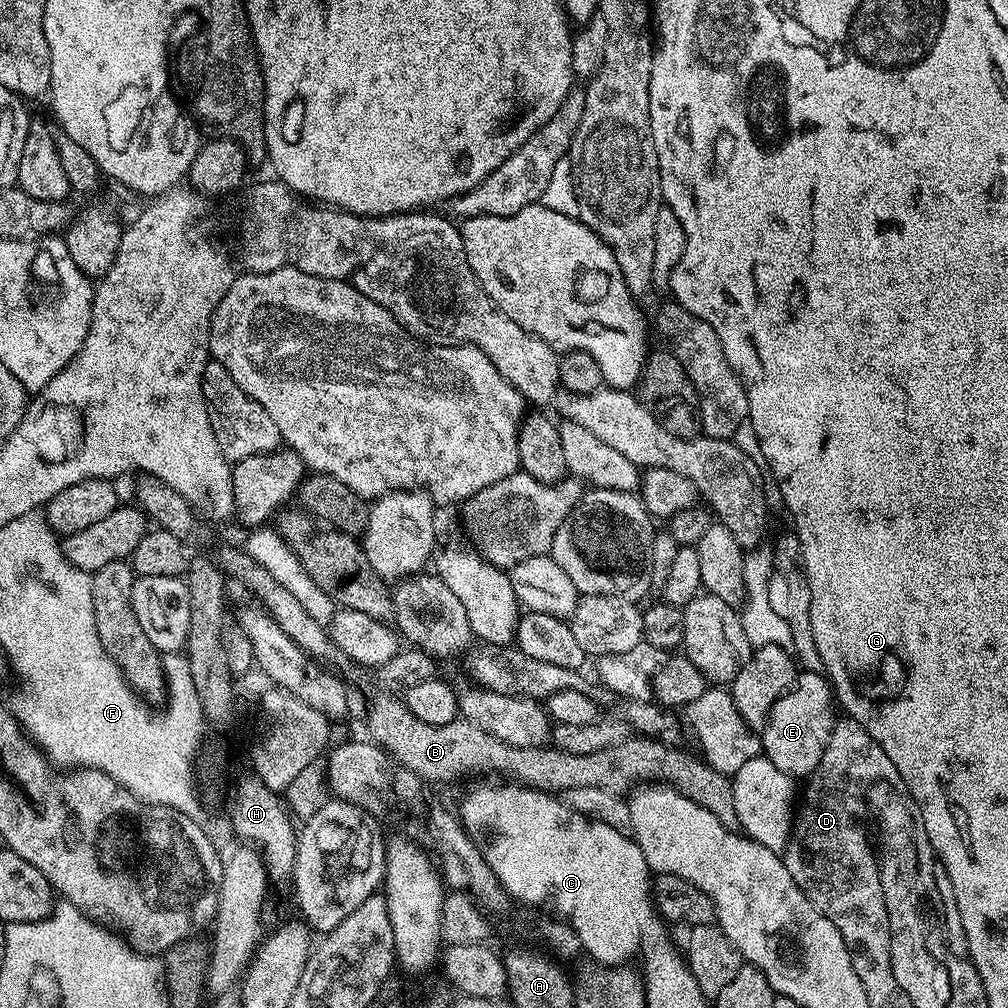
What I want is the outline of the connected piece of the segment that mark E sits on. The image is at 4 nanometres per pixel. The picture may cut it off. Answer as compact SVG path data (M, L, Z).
M801 671L792 687L779 696L762 729L762 752L778 770L793 778L807 778L822 762L822 754L830 742L834 723L832 685L820 672Z

